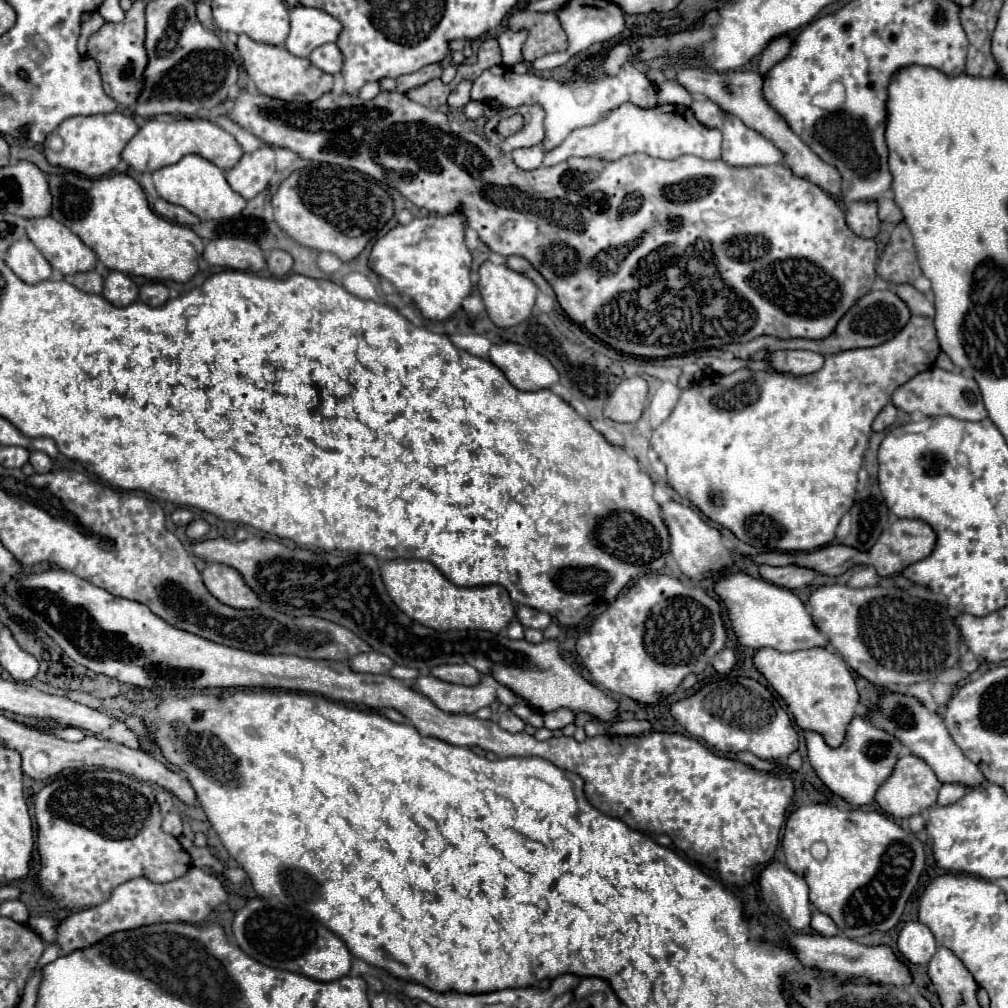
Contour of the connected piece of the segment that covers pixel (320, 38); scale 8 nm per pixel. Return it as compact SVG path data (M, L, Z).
M295 6L291 12L291 32L285 42L285 48L301 58L307 58L317 46L327 42L337 42L343 26L337 18L317 10Z

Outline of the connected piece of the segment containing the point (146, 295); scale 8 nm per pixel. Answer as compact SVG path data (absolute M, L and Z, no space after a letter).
M147 282L139 290L139 300L149 306L161 306L169 300L169 290L163 282Z

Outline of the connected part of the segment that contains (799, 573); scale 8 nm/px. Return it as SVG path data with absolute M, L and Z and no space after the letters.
M763 564L763 566L759 566L759 574L767 582L771 582L775 586L789 588L789 590L803 588L803 586L807 586L815 578L815 572L809 572L809 568L797 568L797 566L769 568L769 566Z

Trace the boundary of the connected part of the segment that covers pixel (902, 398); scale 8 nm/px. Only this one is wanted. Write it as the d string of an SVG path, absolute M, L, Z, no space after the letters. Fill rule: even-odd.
M929 368L893 392L891 402L903 412L923 412L925 416L953 416L959 420L983 420L987 418L987 410L981 400L979 386L973 378L965 378L959 372L947 372L941 368Z

